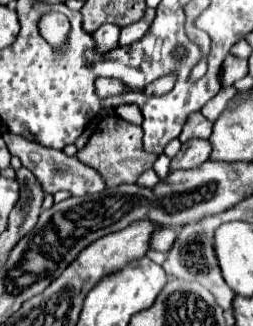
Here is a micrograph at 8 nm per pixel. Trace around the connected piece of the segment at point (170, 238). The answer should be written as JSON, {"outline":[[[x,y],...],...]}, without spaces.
{"outline":[[[169,227],[157,229],[153,233],[153,239],[151,239],[151,249],[161,251],[161,253],[167,253],[173,247],[175,239],[177,239],[177,231],[175,229],[169,229]]]}

